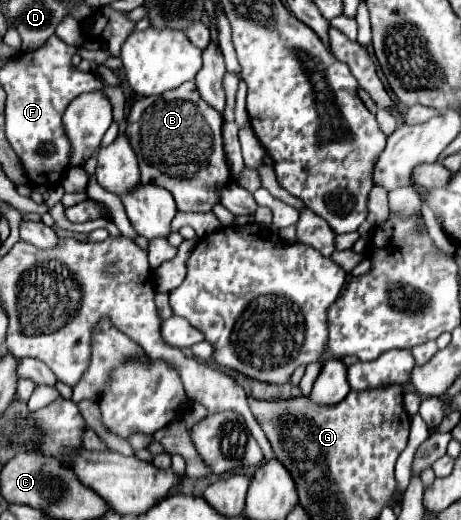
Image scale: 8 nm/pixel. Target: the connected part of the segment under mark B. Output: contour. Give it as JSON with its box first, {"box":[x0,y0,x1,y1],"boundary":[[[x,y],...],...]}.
{"box":[126,82,232,212],"boundary":[[[186,82],[184,86],[178,86],[164,94],[144,96],[136,100],[128,114],[126,134],[130,136],[134,152],[138,156],[142,184],[166,188],[174,196],[178,212],[210,212],[216,204],[220,204],[220,188],[232,178],[222,146],[222,124],[222,116],[206,100],[202,100],[194,82]]]}

